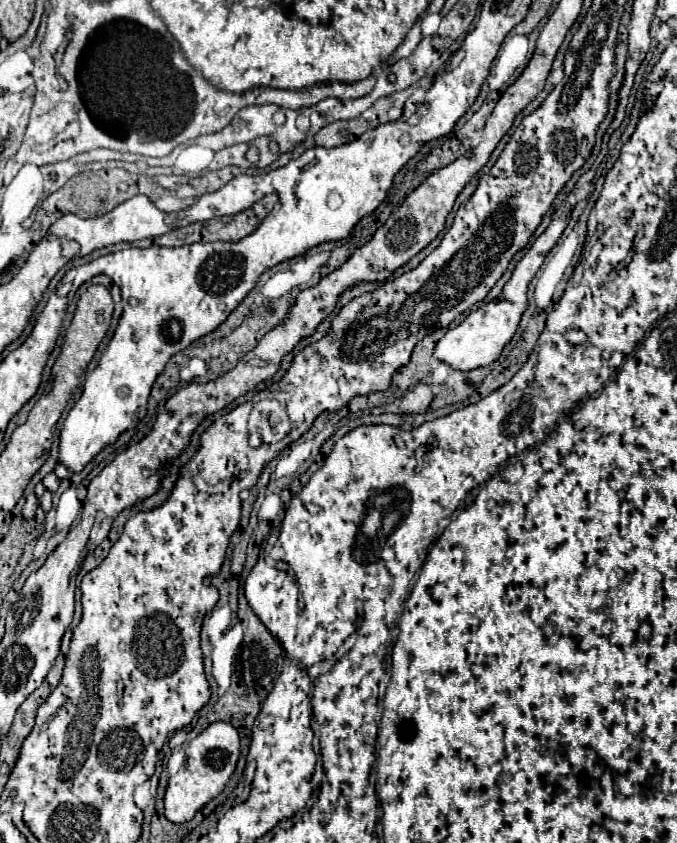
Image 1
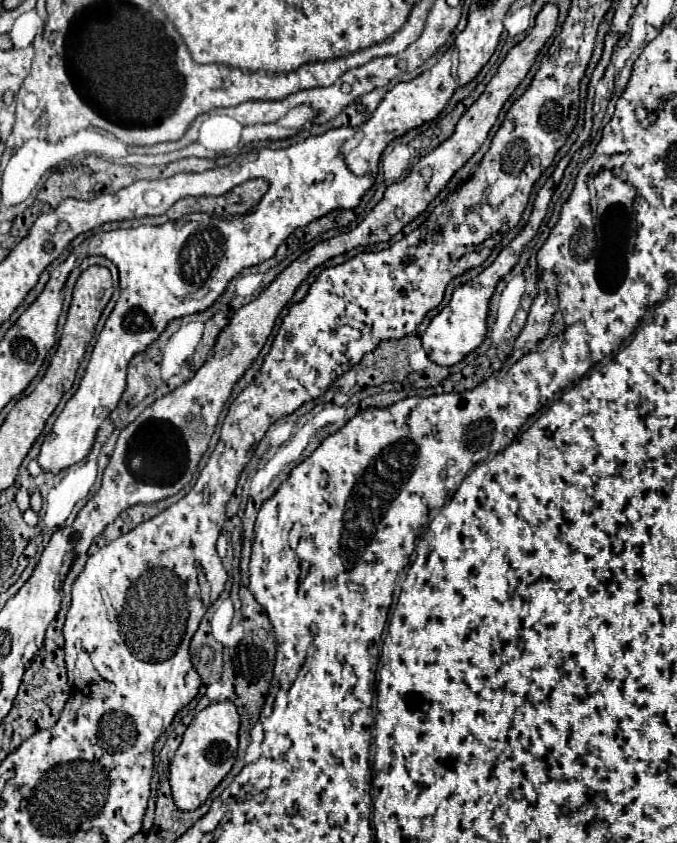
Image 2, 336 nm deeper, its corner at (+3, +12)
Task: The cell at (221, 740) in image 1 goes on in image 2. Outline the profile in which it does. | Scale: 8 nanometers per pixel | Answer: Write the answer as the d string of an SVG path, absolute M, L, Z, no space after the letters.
M213 702L201 710L183 734L183 742L177 748L171 760L171 794L179 810L199 808L211 790L227 776L235 762L237 752L237 732L239 732L239 714L231 702Z

